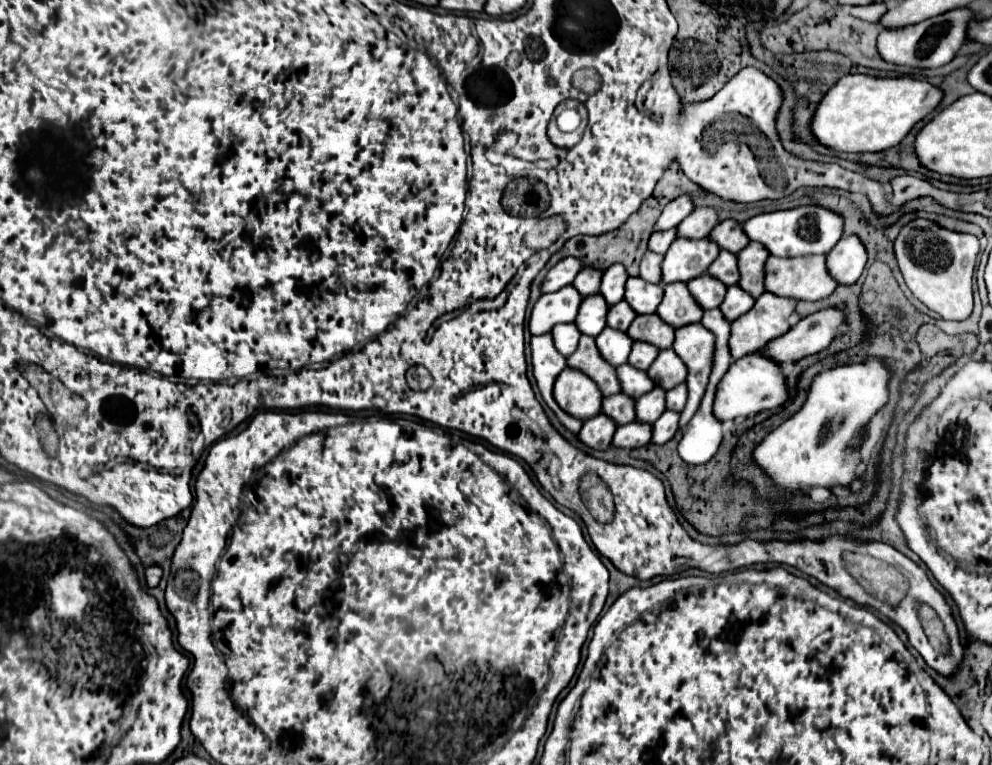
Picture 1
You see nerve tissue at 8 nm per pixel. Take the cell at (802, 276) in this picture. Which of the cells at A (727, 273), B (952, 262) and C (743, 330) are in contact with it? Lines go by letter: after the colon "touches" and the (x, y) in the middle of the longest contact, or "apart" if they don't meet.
A: apart
B: apart
C: touches (781, 295)

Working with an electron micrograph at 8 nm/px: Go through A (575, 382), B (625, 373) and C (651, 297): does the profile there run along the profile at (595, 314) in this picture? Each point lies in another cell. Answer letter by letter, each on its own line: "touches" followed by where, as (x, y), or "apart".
A: apart
B: apart
C: apart

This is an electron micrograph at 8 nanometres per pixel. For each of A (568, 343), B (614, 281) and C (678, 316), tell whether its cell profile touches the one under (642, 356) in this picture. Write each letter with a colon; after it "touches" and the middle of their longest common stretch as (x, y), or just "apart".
A: apart
B: apart
C: apart

